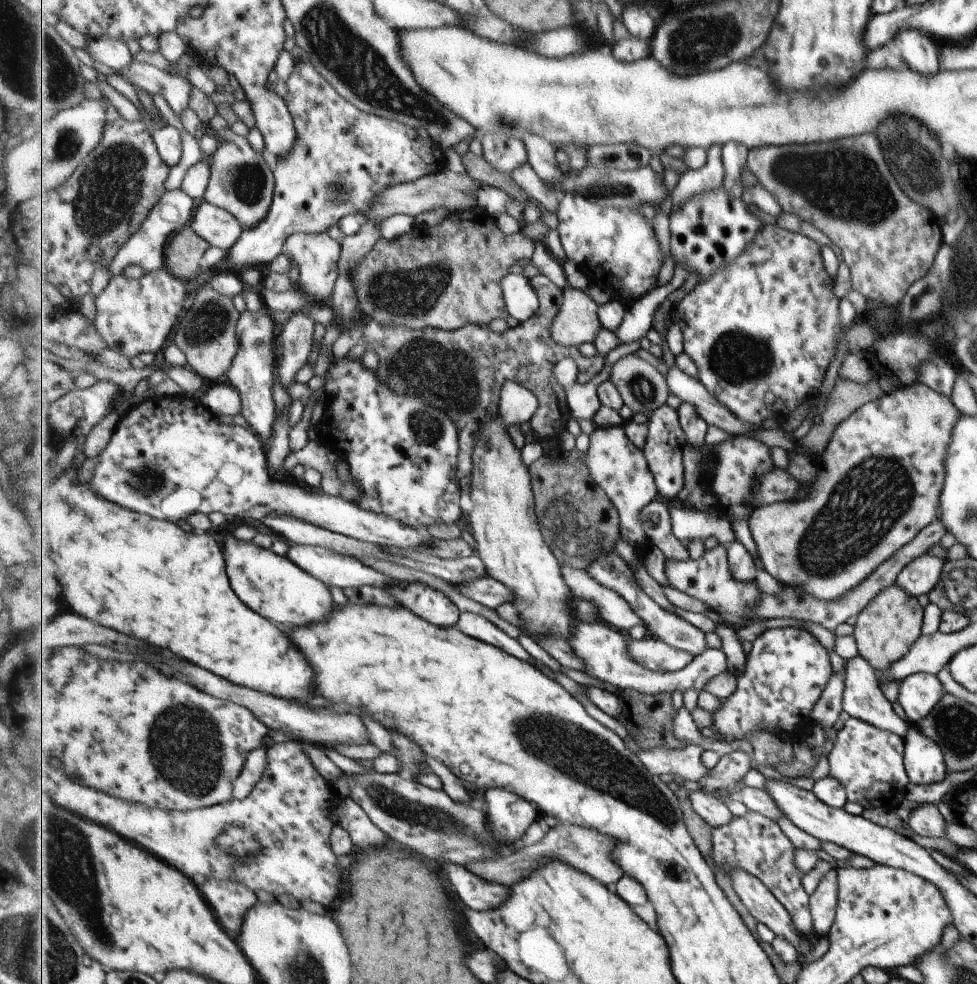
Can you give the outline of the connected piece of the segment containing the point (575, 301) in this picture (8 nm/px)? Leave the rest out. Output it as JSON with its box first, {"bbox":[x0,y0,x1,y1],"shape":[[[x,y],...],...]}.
{"bbox":[551,286,603,347],"shape":[[[567,286],[563,289],[563,306],[551,328],[557,344],[578,347],[595,340],[603,330],[599,318],[600,306],[595,304],[585,289]]]}

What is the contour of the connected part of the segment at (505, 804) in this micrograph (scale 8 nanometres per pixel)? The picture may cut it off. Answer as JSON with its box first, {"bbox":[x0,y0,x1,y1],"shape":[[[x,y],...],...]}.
{"bbox":[485,788,537,844],"shape":[[[491,788],[487,790],[485,800],[489,806],[487,820],[491,820],[491,832],[507,844],[517,844],[537,820],[537,808],[515,792]]]}

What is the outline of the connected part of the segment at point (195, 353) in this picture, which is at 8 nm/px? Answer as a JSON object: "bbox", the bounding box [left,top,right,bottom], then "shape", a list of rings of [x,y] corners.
{"bbox":[173,282,242,383],"shape":[[[208,282],[202,287],[192,302],[192,306],[184,312],[183,320],[177,324],[173,342],[187,358],[189,366],[209,381],[218,383],[226,379],[235,355],[239,352],[238,320],[242,313],[235,308],[231,297],[217,292]]]}

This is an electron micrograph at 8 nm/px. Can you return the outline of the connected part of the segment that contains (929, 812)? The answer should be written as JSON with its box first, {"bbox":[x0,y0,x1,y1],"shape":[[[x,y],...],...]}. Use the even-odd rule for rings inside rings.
{"bbox":[908,803,945,836],"shape":[[[917,803],[908,814],[910,829],[919,836],[945,836],[945,821],[935,805]]]}

